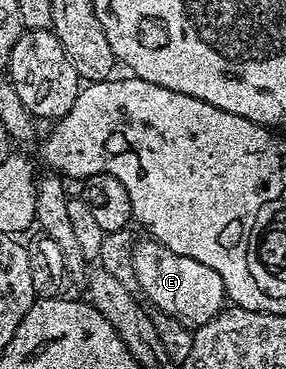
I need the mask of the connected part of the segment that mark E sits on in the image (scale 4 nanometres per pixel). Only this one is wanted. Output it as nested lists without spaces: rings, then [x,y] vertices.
[[[139,239],[135,243],[132,254],[132,270],[137,291],[151,305],[154,303],[159,313],[176,317],[191,330],[212,322],[212,318],[216,318],[216,314],[227,303],[224,278],[220,278],[216,270],[204,266],[204,262],[196,262],[196,258],[184,258],[168,250],[168,246],[164,246],[159,240],[145,239]]]

